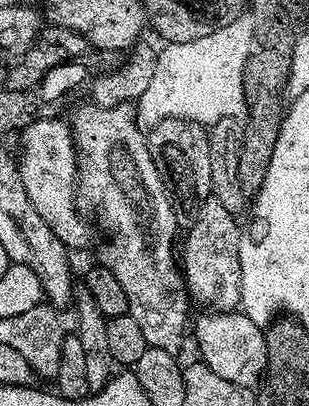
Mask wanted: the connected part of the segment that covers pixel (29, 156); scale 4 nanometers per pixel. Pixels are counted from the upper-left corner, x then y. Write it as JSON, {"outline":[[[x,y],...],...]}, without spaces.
{"outline":[[[58,117],[33,121],[27,129],[21,130],[21,137],[22,157],[17,158],[18,174],[24,183],[24,191],[28,191],[28,199],[32,199],[32,207],[36,207],[40,219],[52,227],[56,239],[63,241],[67,250],[84,248],[94,233],[89,223],[78,214],[78,151],[69,124]]]}

